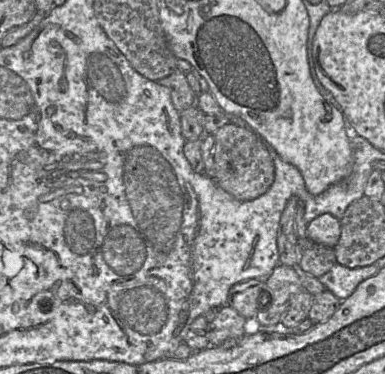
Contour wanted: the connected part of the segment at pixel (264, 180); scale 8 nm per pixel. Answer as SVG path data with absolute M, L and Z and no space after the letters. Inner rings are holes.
M226 123L214 134L215 177L213 180L228 194L240 201L249 201L263 195L275 177L275 166L268 146L251 129Z

